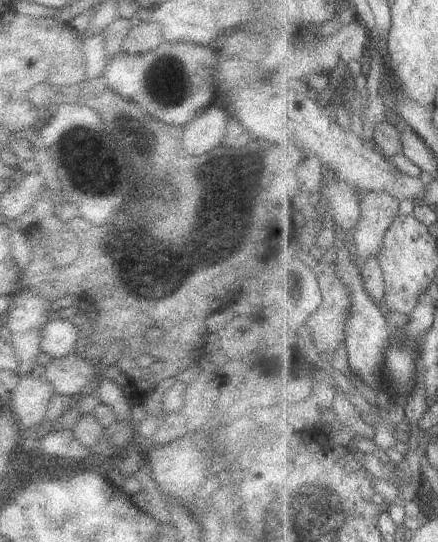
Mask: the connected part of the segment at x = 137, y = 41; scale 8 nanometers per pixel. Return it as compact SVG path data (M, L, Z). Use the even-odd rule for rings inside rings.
M136 18L133 28L122 42L122 53L144 54L154 51L154 47L158 47L162 40L162 31L158 29L158 25L154 21L144 23L142 19Z

